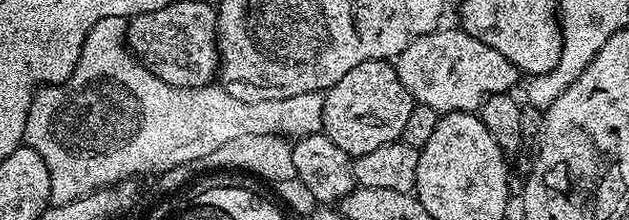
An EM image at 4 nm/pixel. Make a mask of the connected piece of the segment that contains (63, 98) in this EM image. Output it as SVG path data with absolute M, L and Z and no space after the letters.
M102 18L90 30L86 42L82 46L82 54L74 66L74 74L64 84L55 86L45 86L32 97L30 114L26 118L26 130L24 138L27 147L38 150L42 154L42 162L46 162L46 170L50 170L50 201L52 204L65 204L74 202L91 192L97 192L100 188L109 188L112 184L117 184L120 180L131 180L141 178L147 172L159 174L166 170L182 168L198 158L206 158L206 154L214 154L218 146L225 142L230 142L233 138L243 138L245 134L274 134L285 138L299 138L302 136L318 136L324 130L324 93L311 92L310 94L293 94L291 98L270 98L266 102L242 102L242 98L234 98L234 94L223 90L189 90L186 88L171 88L162 78L150 74L139 60L128 51L126 43L126 28L121 18Z

